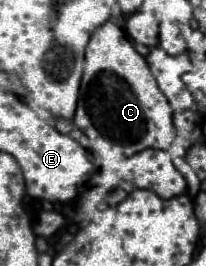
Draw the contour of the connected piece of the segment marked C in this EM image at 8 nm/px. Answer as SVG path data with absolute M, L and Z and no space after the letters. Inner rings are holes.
M111 20L101 24L87 44L79 106L73 116L75 126L89 138L89 148L101 158L127 158L145 148L169 150L175 140L173 110L167 98L149 72L145 58L135 52L129 36Z

